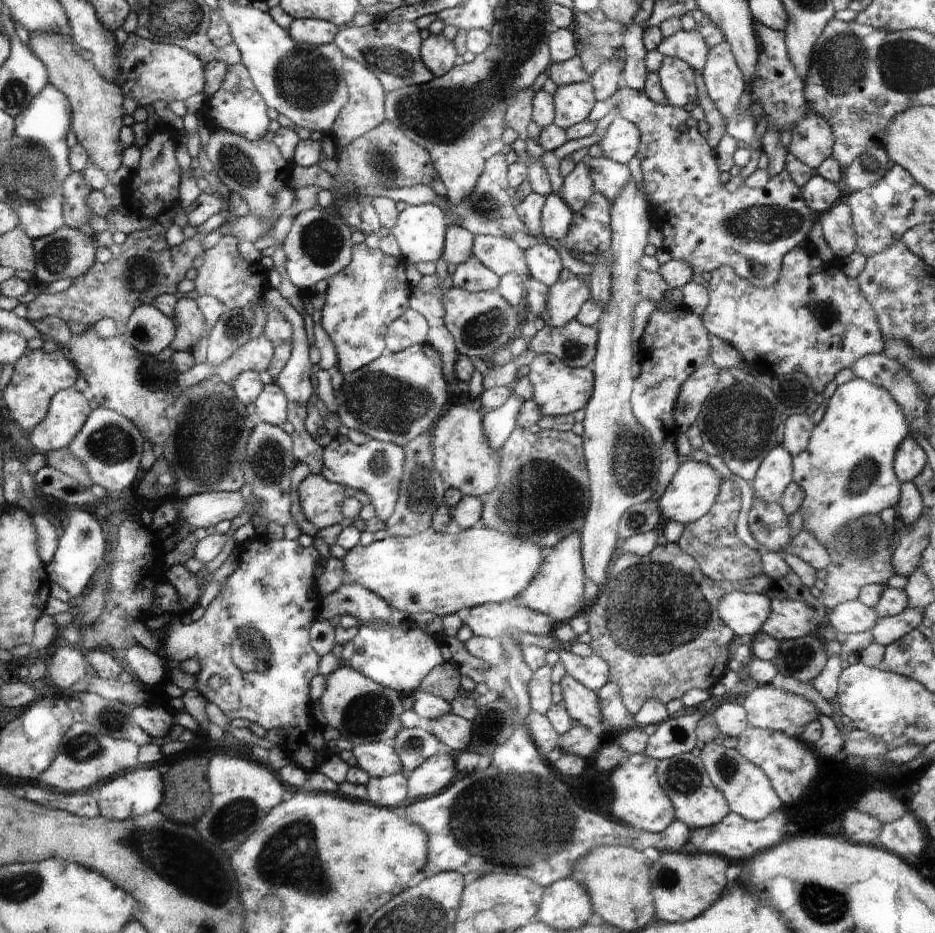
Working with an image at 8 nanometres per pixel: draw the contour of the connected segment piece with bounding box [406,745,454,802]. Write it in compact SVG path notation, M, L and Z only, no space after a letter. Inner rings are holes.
M442 745L440 751L425 760L412 774L406 775L409 784L408 802L415 799L434 797L442 793L454 778L454 762Z

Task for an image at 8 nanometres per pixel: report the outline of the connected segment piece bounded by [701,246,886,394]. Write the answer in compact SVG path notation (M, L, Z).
M797 246L787 256L783 258L783 272L781 280L778 280L779 284L772 286L772 288L760 288L754 286L748 279L740 277L731 266L720 266L714 273L711 274L709 280L709 286L707 287L709 292L710 302L708 308L704 310L704 314L701 316L704 318L704 326L708 329L708 334L714 334L718 338L722 338L724 342L733 345L738 352L744 357L748 367L753 372L768 373L772 376L782 376L793 372L802 372L808 376L811 380L812 386L814 387L814 394L822 394L824 388L834 380L834 376L840 370L844 368L850 368L860 358L864 358L867 354L880 354L884 352L886 348L886 339L882 338L880 334L880 328L878 328L878 320L876 320L876 312L874 308L870 306L867 295L864 294L862 287L859 285L859 280L855 278L848 278L840 268L836 268L836 261L822 261L814 253L812 249L807 249L801 246Z

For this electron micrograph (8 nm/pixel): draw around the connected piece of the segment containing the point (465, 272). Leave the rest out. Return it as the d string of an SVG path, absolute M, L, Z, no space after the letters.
M475 256L457 266L456 272L451 276L453 286L474 292L496 290L500 282L500 277L486 268Z

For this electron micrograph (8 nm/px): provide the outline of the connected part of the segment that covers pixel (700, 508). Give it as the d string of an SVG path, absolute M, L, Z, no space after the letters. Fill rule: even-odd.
M687 458L686 462L679 464L679 470L672 477L671 484L664 490L656 503L663 516L664 522L676 521L683 525L690 525L708 514L718 500L722 489L723 479L720 474L708 463L693 461Z

